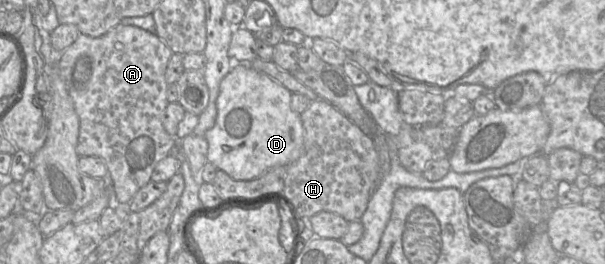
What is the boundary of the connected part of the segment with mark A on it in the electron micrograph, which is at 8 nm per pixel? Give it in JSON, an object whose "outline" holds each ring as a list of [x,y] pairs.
{"outline":[[[120,23],[100,37],[79,34],[78,38],[69,47],[58,55],[59,71],[79,118],[79,137],[76,153],[79,157],[100,157],[105,161],[108,168],[108,182],[114,191],[114,202],[129,204],[137,191],[151,181],[151,175],[155,166],[167,157],[170,149],[176,145],[176,137],[168,134],[162,124],[162,116],[169,103],[167,100],[168,84],[165,79],[165,72],[172,54],[171,49],[155,33],[150,33],[137,26]]]}

